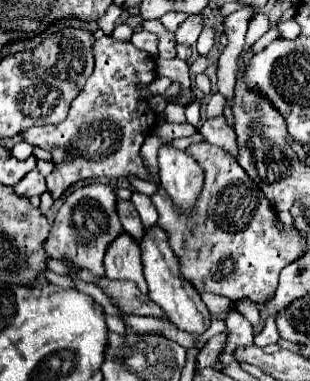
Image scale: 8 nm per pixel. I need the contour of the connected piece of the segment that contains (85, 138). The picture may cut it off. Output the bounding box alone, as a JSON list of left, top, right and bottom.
[20,36,156,200]

